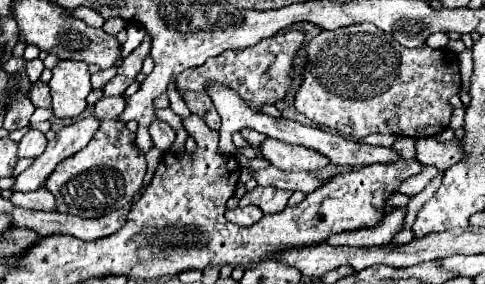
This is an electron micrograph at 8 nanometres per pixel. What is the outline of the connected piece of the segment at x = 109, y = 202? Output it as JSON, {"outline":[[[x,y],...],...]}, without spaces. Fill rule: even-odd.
{"outline":[[[102,97],[94,105],[94,113],[100,119],[100,129],[92,141],[76,155],[64,159],[52,175],[46,179],[46,189],[56,197],[56,211],[78,217],[102,217],[130,203],[132,195],[140,189],[146,159],[144,153],[134,145],[134,133],[116,119],[124,111],[124,97]]]}

